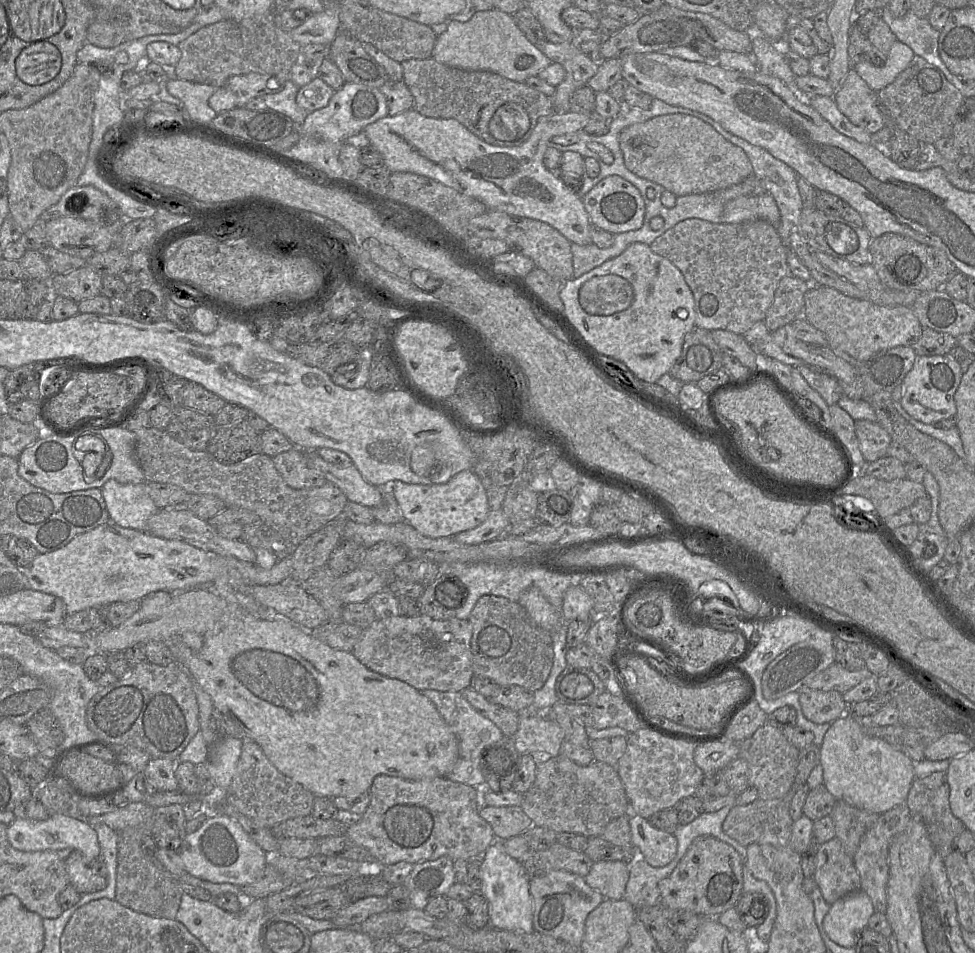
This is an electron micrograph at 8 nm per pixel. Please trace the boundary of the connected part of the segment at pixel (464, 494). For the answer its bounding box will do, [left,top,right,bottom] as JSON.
[391,469,490,538]

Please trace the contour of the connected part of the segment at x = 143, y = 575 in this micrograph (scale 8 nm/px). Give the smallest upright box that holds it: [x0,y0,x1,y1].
[22,521,293,615]

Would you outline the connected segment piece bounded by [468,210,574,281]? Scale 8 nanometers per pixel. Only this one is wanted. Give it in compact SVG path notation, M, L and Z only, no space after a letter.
M488 210L469 221L468 234L480 238L502 240L509 247L509 251L531 258L536 267L542 268L556 280L568 281L574 278L572 243L557 229L545 222Z

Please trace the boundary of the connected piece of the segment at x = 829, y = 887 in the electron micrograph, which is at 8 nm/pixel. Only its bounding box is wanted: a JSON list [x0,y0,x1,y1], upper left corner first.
[813,837,860,905]

